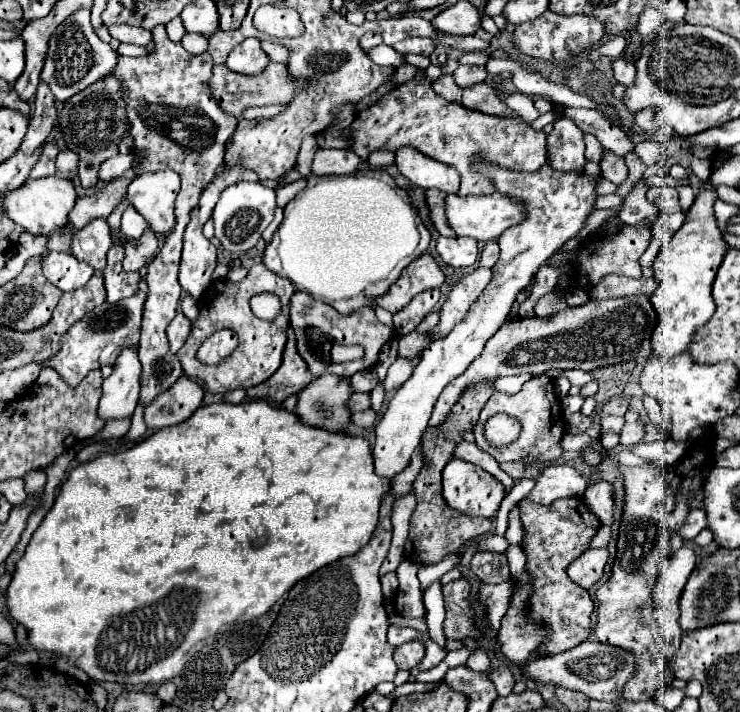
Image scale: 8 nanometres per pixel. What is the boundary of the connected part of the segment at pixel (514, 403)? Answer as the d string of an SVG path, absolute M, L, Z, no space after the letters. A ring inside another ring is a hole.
M535 376L531 378L529 382L523 384L521 392L517 394L507 394L507 392L495 392L489 402L485 404L485 408L481 410L481 416L479 416L479 422L473 426L473 434L475 434L475 444L489 452L491 456L495 456L495 460L501 464L501 462L513 462L513 460L523 460L525 466L531 466L535 462L549 462L549 460L557 460L563 452L561 448L561 436L565 434L565 420L563 420L563 412L561 412L561 404L559 404L559 398L555 394L555 388L553 388L553 380L549 376ZM497 412L507 412L511 416L515 416L519 422L521 422L521 434L519 438L505 446L505 448L493 448L491 444L485 442L483 438L483 422L497 414Z

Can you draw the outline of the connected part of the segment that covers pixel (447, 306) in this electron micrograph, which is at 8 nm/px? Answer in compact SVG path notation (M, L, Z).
M475 268L471 274L461 278L457 282L457 286L453 288L453 292L449 294L447 302L443 304L441 320L431 330L431 336L433 338L441 338L441 336L449 334L449 330L453 330L453 326L457 322L461 322L461 318L465 318L469 306L477 300L477 296L491 282L491 278L493 278L493 270L491 268Z

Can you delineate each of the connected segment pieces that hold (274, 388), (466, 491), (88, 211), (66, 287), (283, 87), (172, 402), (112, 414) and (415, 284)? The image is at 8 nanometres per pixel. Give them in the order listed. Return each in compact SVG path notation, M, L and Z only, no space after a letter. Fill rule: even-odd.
M289 330L285 354L283 354L283 364L269 380L249 388L247 396L251 400L263 398L263 400L269 400L271 404L281 404L287 396L297 394L305 386L309 386L313 380L315 380L315 376L309 372L305 360L297 352L295 334L293 334L293 330Z
M449 460L449 464L443 470L443 480L445 480L443 482L443 498L445 498L447 506L461 514L467 514L467 516L491 518L499 510L499 504L505 496L505 488L499 480L495 480L485 470L469 464L469 462Z
M131 168L131 170L127 170L127 172L123 174L123 178L105 184L101 190L93 192L91 196L77 198L75 208L69 212L69 222L73 224L73 228L81 230L81 228L87 226L91 220L109 216L111 210L127 196L127 184L129 184L133 178L135 178L135 174L133 174L133 168Z
M49 252L43 258L43 274L59 290L73 292L77 288L83 288L89 282L89 278L93 274L93 268L87 266L85 262L77 260L71 254Z
M269 62L261 74L237 74L229 70L225 64L217 64L213 70L213 78L209 80L213 96L217 98L217 104L235 118L241 116L241 110L247 106L267 106L267 104L287 104L293 94L299 92L299 88L305 86L305 82L291 80L289 72L285 70L283 64Z
M181 376L169 390L159 394L145 408L145 424L151 430L167 428L185 422L203 400L203 390L197 382Z
M123 350L117 358L113 374L105 378L103 384L109 384L109 392L103 392L99 400L99 418L101 420L123 420L133 416L133 410L139 400L139 374L141 364L135 350Z
M421 254L401 272L401 278L389 288L389 294L385 294L385 298L377 298L377 306L395 314L407 306L415 294L429 288L439 288L443 280L445 274L437 260L431 254Z

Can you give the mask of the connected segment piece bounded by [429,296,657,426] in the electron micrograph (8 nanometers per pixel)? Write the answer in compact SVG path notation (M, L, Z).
M633 296L633 298L621 298L621 300L595 300L595 298L591 298L583 306L567 306L563 312L557 312L547 318L533 316L533 318L521 318L517 322L507 322L497 330L497 334L493 338L489 338L489 342L485 344L479 358L475 358L469 364L469 368L461 376L457 376L441 392L439 400L435 402L429 426L441 424L445 420L445 414L451 410L451 406L461 396L461 392L481 380L495 380L499 376L515 376L515 374L523 374L523 372L543 374L551 368L563 368L563 370L565 368L581 368L581 370L591 372L595 368L603 368L603 366L611 366L611 364L619 364L619 362L649 358L651 334L653 334L655 326L657 326L657 314L653 314L653 306L647 296Z

